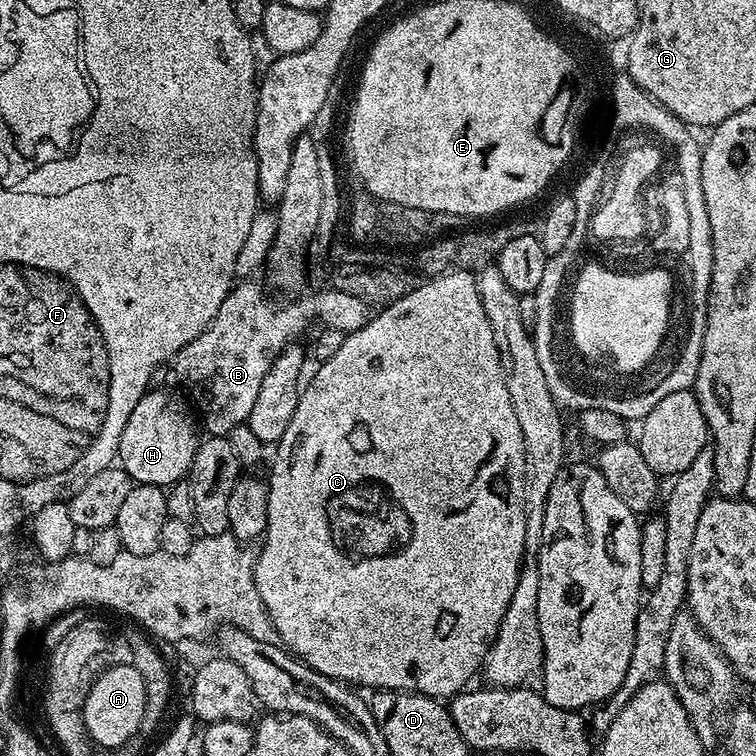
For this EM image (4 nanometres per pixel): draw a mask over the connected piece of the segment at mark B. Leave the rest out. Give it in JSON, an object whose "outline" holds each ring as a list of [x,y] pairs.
{"outline":[[[237,283],[228,293],[226,302],[222,302],[218,314],[214,314],[207,330],[174,358],[175,379],[177,376],[184,383],[183,391],[194,405],[203,431],[208,436],[228,436],[239,424],[248,423],[262,378],[266,378],[266,370],[270,370],[274,358],[282,354],[286,345],[301,339],[300,331],[311,320],[347,334],[362,330],[362,326],[369,324],[374,315],[369,301],[355,291],[341,292],[339,288],[329,286],[325,292],[301,295],[296,298],[301,300],[279,308],[274,301],[268,300],[267,291],[254,283]]]}

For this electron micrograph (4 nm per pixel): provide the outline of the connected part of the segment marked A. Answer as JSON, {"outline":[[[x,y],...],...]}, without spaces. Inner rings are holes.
{"outline":[[[125,662],[108,668],[96,679],[84,703],[85,730],[103,748],[121,748],[141,731],[144,706],[148,703],[146,686],[135,663]]]}

